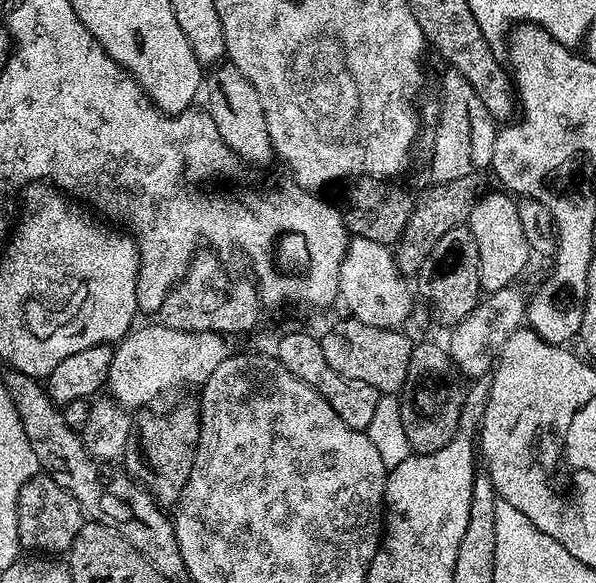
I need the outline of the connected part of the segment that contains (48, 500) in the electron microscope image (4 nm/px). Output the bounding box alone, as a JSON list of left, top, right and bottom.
[17,473,85,553]

